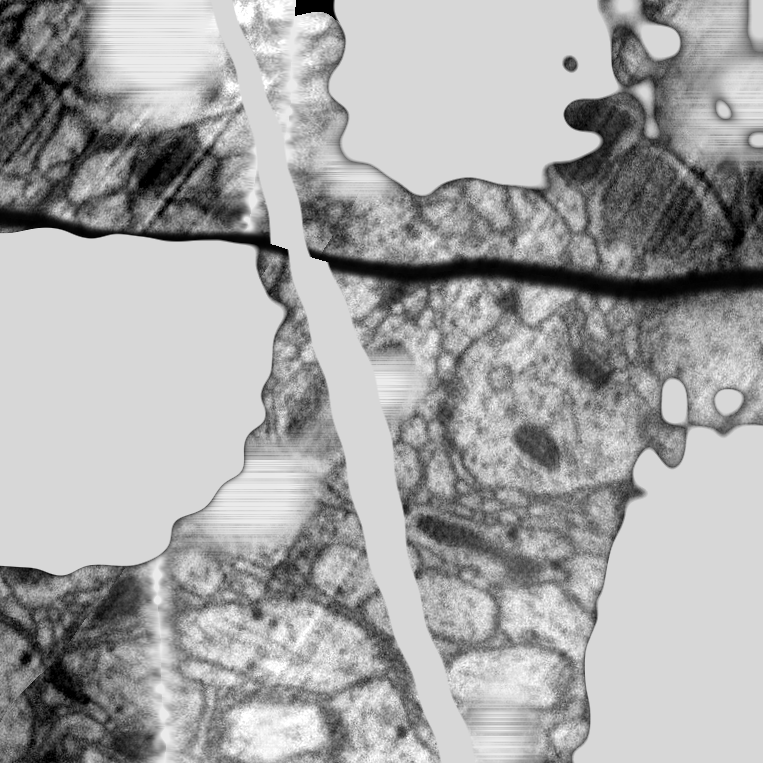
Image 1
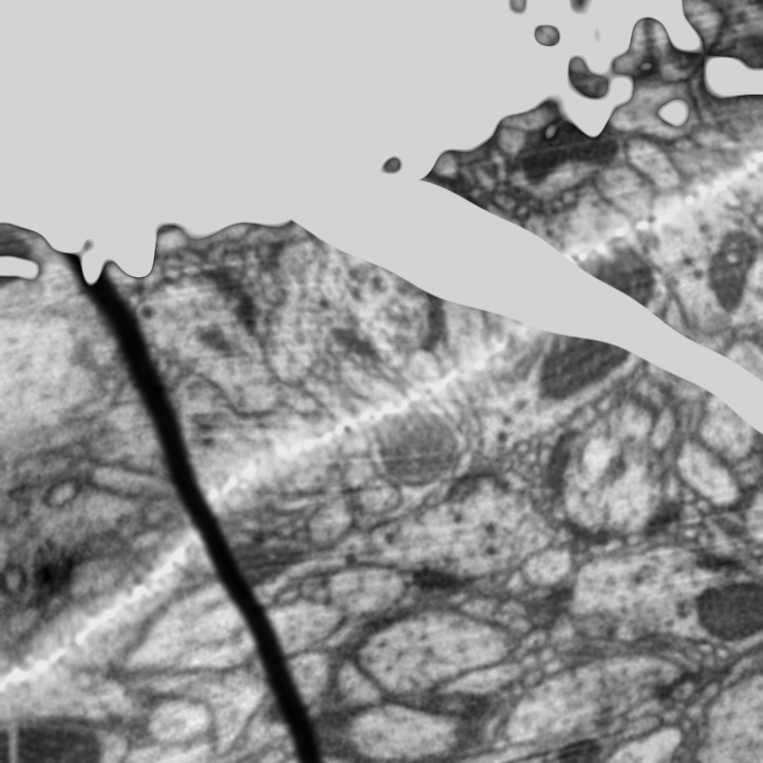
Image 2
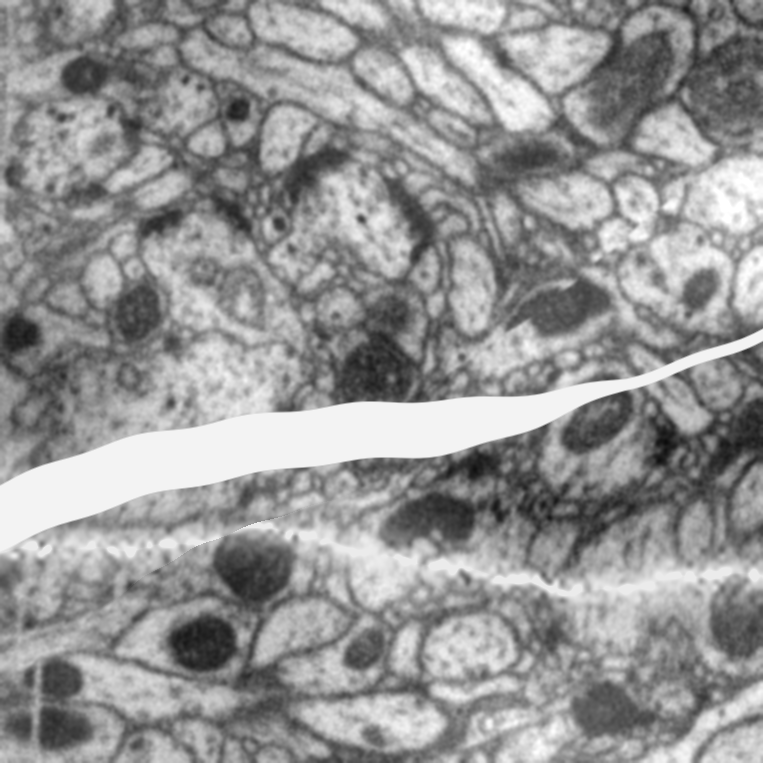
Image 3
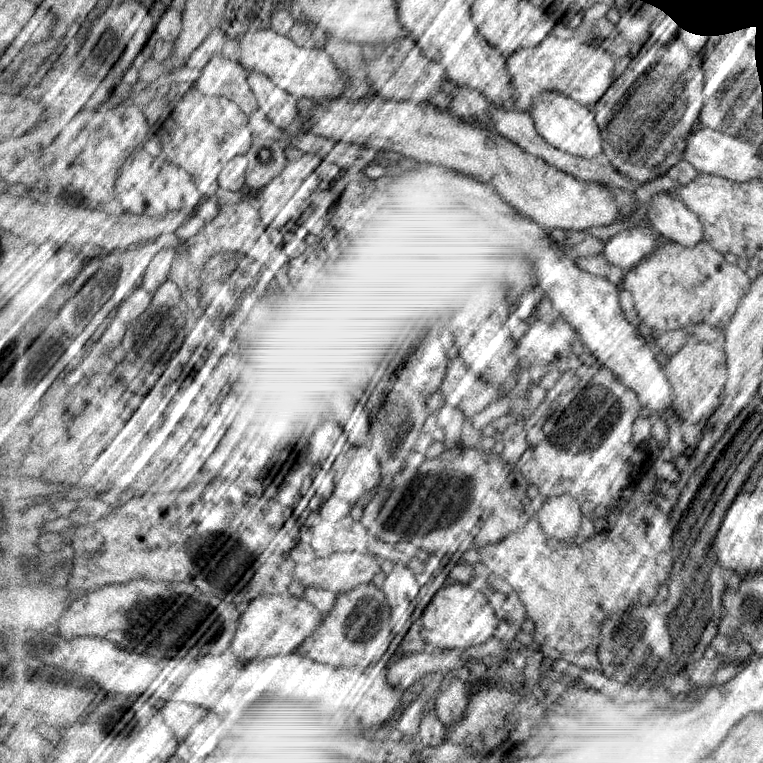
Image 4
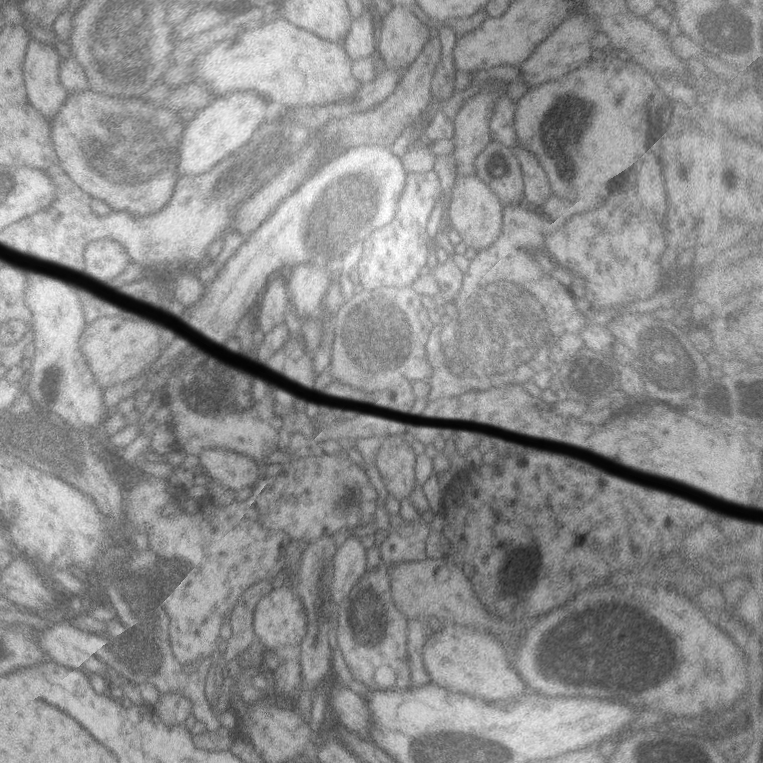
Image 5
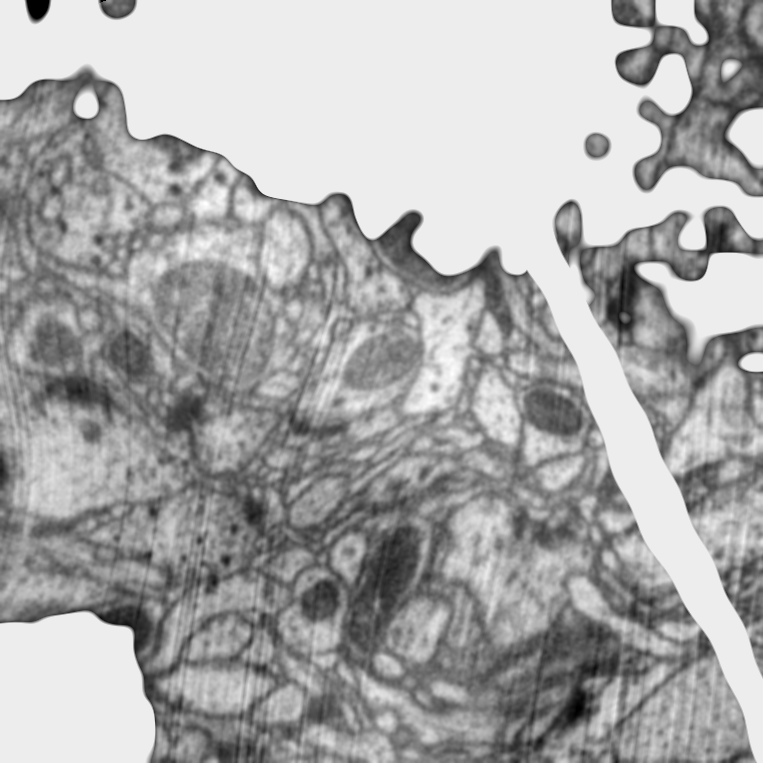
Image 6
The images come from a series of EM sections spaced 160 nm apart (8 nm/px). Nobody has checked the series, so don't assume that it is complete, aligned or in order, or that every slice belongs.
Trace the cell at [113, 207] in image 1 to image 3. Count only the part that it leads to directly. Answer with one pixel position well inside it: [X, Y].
[576, 202]

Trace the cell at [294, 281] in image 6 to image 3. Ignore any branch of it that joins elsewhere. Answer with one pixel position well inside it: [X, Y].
[283, 140]

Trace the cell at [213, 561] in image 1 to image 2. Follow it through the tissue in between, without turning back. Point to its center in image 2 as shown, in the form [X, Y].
[548, 568]

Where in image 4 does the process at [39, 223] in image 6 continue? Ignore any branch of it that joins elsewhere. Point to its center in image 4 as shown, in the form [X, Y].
[145, 185]

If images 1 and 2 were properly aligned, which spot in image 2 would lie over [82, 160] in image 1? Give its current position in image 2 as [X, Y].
[673, 137]

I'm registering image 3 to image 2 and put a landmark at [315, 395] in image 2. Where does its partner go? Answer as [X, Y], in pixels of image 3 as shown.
[304, 323]

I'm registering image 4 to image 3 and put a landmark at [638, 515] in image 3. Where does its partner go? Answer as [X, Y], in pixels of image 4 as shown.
[637, 525]

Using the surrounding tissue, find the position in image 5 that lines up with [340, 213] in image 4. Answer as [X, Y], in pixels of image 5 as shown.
[424, 218]

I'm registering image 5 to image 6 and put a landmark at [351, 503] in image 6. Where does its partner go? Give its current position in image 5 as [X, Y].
[365, 489]

